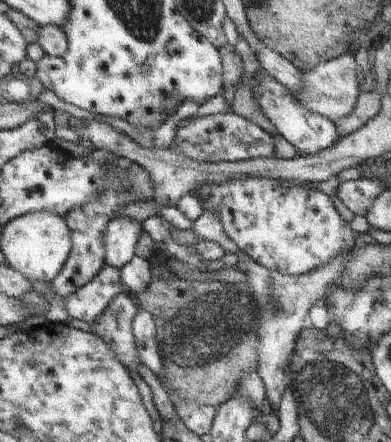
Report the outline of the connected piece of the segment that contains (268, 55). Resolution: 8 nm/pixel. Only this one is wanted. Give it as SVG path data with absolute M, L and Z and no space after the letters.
M264 44L253 51L261 70L264 70L272 79L275 79L283 88L298 90L300 85L300 71L291 63L283 60Z

